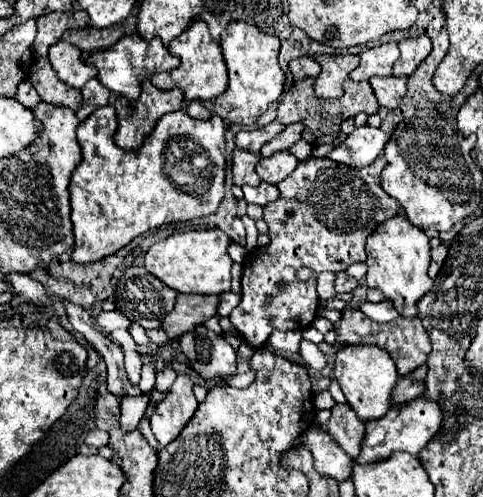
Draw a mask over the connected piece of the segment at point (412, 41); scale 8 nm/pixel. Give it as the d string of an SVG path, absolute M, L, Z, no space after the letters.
M425 34L411 36L399 42L399 50L401 50L401 56L393 66L393 74L409 76L421 64L421 60L431 52L431 40Z

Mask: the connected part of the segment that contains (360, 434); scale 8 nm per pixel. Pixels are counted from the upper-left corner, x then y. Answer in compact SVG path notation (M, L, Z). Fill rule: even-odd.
M347 404L333 406L331 420L321 428L327 430L349 456L353 458L359 456L365 438L365 426L357 420L357 414Z

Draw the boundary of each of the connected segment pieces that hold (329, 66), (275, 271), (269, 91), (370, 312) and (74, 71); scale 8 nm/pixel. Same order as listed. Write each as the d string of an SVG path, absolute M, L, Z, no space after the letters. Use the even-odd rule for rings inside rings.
M315 54L313 56L321 64L321 74L315 78L315 94L319 98L333 100L341 96L343 82L349 72L357 68L359 56L355 54Z
M379 156L369 168L347 168L345 164L337 164L329 158L309 158L299 162L293 176L285 178L277 184L281 196L273 204L263 206L263 220L269 226L271 244L265 248L255 248L247 254L243 264L241 278L241 302L229 314L233 326L241 332L247 344L265 344L271 336L271 330L305 330L315 320L315 312L319 308L315 282L321 272L339 272L347 270L353 262L365 262L365 240L367 236L385 220L399 214L399 204L393 200L381 186L381 172L385 168L385 156ZM311 268L313 276L309 280L299 280L297 270ZM267 296L273 296L271 304L267 304Z
M231 22L229 28L221 34L219 42L223 58L229 70L227 90L213 100L195 100L189 102L187 114L197 120L209 120L211 116L221 116L225 122L253 126L259 116L267 110L271 102L277 102L285 90L285 74L277 62L279 56L279 38L261 32L257 26L247 22Z
M383 300L377 304L375 302L363 302L361 312L365 312L375 322L389 322L389 320L395 320L399 316L389 300Z
M57 42L49 48L49 60L57 76L73 86L83 88L91 78L97 78L97 70L81 60L81 50L69 42Z

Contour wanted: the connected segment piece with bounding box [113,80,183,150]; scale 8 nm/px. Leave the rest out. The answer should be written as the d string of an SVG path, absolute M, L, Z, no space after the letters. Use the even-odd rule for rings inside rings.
M145 80L141 84L141 96L137 100L127 100L127 98L119 96L119 98L115 98L113 106L117 110L117 122L119 122L119 128L115 132L115 144L123 150L137 150L137 148L141 148L145 138L153 132L159 118L163 118L167 112L175 112L175 110L183 108L183 96L181 96L179 88L159 90L159 88L153 88L153 84L149 80Z

